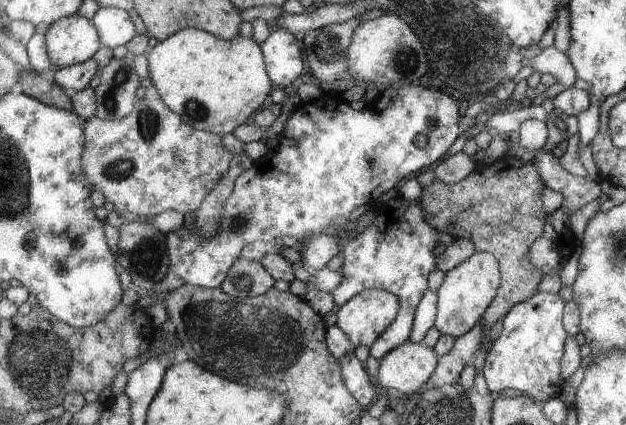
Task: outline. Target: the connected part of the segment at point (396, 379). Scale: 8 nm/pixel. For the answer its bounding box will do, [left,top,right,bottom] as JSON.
[377,341,440,394]

